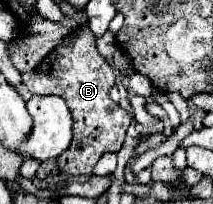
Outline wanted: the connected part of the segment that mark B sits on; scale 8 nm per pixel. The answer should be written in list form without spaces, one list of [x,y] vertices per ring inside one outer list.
[[[81,25],[77,31],[73,31],[73,35],[67,35],[65,41],[45,57],[41,67],[25,73],[23,83],[31,93],[51,93],[63,97],[67,107],[71,109],[75,121],[73,143],[59,157],[59,169],[63,173],[89,177],[103,153],[117,153],[121,149],[131,117],[109,97],[109,89],[115,85],[115,73],[113,67],[99,55],[95,47],[95,37],[87,25]]]

